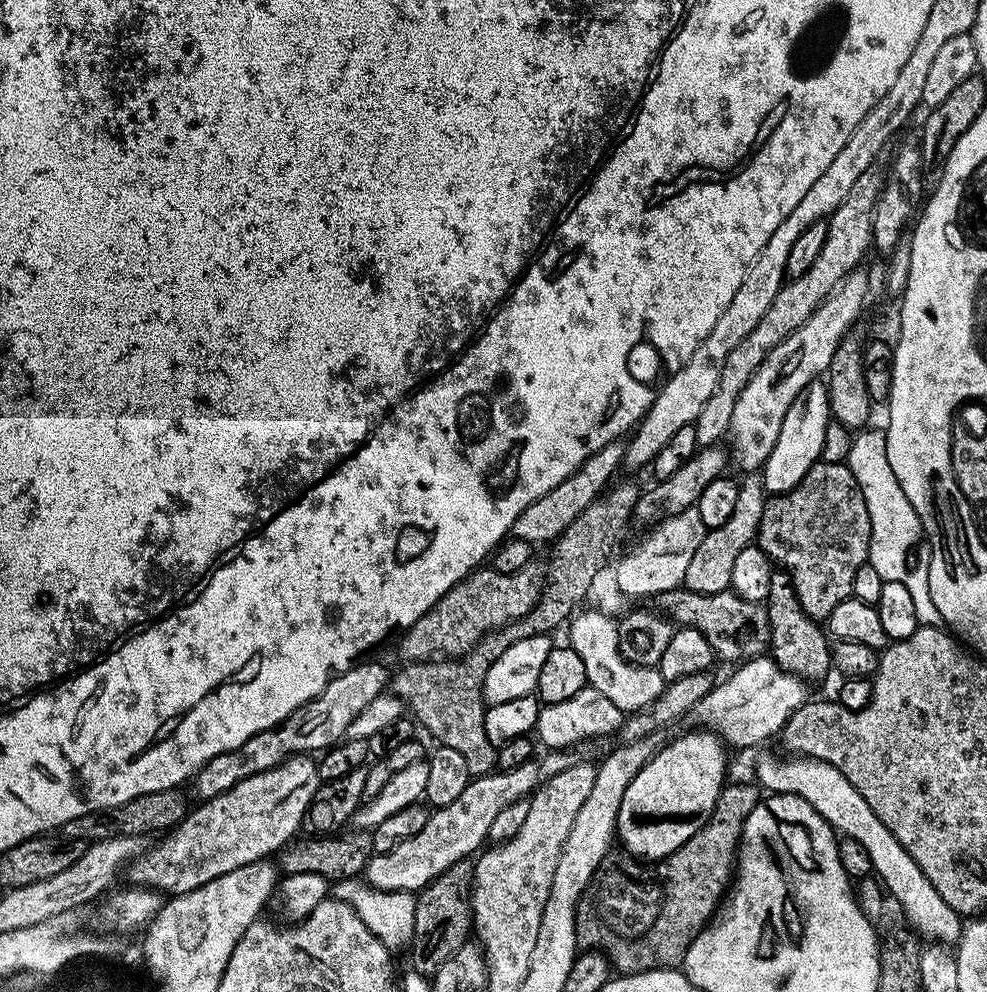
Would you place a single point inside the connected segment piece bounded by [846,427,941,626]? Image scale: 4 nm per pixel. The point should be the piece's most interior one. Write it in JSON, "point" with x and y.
{"point":[895,525]}

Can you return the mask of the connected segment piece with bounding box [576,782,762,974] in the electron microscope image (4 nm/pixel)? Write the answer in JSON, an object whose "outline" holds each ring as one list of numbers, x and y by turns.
{"outline":[[725,783,708,824,664,859,632,862,636,864,630,865,625,872,605,871,595,885,596,893,594,888,586,902,576,908,577,945,584,950,603,950,608,963,620,974,638,974,659,968,679,969,686,958,690,942,694,942,700,931,708,926,709,920,717,915,734,879,746,818,750,818,754,806,762,799,761,789,755,783,752,784]]}

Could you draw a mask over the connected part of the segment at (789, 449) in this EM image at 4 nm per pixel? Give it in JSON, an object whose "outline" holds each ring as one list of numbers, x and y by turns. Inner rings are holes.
{"outline":[[817,378,808,385,808,389,798,397,786,410,786,418,782,422,782,430,778,434,778,442,774,442,774,450,770,450,770,458,762,469,764,491,768,494,779,494,794,490,798,482,820,460,822,438,826,438,826,426,830,419,828,411,828,385]]}

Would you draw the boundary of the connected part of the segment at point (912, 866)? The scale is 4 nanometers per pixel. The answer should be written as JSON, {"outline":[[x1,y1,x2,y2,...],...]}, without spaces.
{"outline":[[793,755,788,760,775,760,772,756,764,756,756,764,756,776,761,789,781,796,797,796,810,806,824,821,829,824,841,837,858,842,866,854,870,854,872,871,878,877,879,882,887,891,892,891,898,907,904,911,904,916,909,925,925,941,939,942,949,946,955,945,960,938,962,917,960,913,950,910,946,902,942,902,942,894,930,886,930,880,922,874,922,870,910,854,896,838,882,826,878,814,870,810,866,798,854,790,854,786,834,766,830,766,821,760,812,760,809,756]]}

